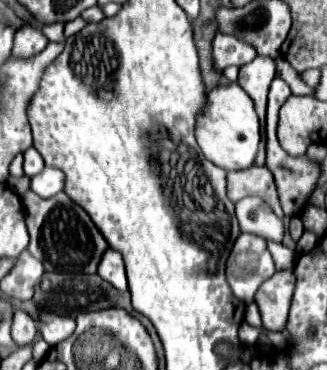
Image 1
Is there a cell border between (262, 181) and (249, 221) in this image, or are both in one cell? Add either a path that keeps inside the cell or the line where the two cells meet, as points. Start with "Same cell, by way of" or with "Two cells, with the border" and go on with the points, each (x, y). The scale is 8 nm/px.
Two cells, with the border (235, 204), (238, 201), (245, 199), (246, 197), (258, 196), (260, 197), (260, 199), (263, 199), (274, 210), (274, 213), (281, 220), (284, 220)

